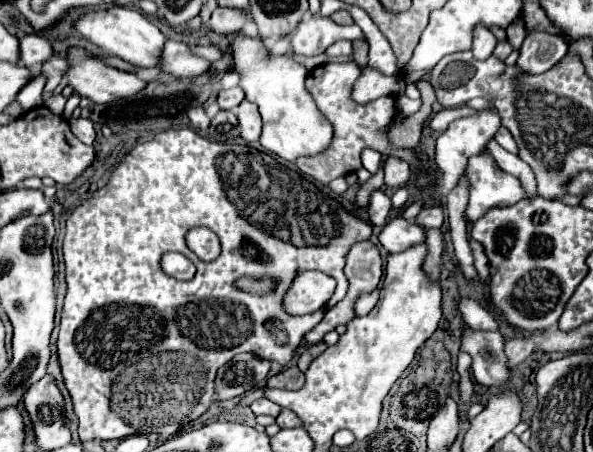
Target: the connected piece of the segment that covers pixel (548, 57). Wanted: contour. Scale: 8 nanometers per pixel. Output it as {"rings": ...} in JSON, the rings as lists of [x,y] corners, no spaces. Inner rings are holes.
{"rings":[[[528,33],[518,57],[518,69],[522,73],[544,73],[552,69],[560,57],[568,53],[568,45],[564,39],[552,33]]]}

